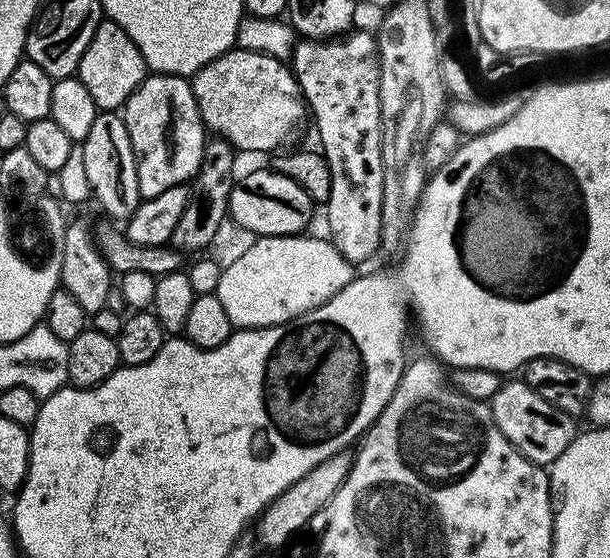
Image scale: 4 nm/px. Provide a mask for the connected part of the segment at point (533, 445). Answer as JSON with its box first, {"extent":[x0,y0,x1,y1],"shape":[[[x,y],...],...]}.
{"extent":[490,379,577,468],"shape":[[[522,379],[502,383],[498,392],[490,400],[491,415],[507,440],[509,440],[530,462],[537,463],[544,468],[550,467],[551,463],[569,448],[569,444],[575,439],[577,427],[576,419],[570,414],[561,412],[561,408],[553,408],[549,400],[544,400],[537,392]]]}

